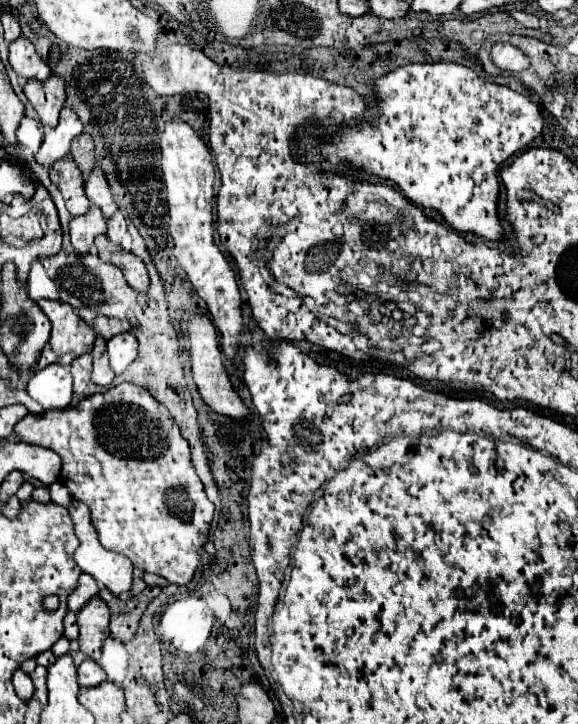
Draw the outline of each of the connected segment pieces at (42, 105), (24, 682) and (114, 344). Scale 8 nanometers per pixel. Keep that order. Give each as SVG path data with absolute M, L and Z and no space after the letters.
M51 75L45 83L37 83L33 79L33 81L27 81L27 85L23 87L23 93L33 105L33 109L37 111L43 127L45 129L57 127L59 111L63 109L63 103L65 103L65 81L57 75Z
M17 669L15 675L13 675L13 685L15 685L17 695L23 701L29 701L31 699L31 695L33 695L33 683L31 683L31 677L27 673L23 673L21 669Z
M121 333L107 341L109 365L111 369L121 375L137 357L137 339L133 333Z

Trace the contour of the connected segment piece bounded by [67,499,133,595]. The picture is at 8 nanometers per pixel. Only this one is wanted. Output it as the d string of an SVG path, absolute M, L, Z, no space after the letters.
M71 499L69 503L69 515L71 515L71 521L73 521L73 527L75 527L75 535L79 539L79 547L77 551L73 553L73 559L75 563L81 567L83 573L89 573L97 583L105 585L113 595L119 595L119 593L125 593L131 589L131 579L133 579L133 565L131 561L121 555L121 553L115 553L115 551L109 551L105 549L99 539L97 539L97 531L95 527L91 525L91 519L89 519L89 509L77 501L77 499Z

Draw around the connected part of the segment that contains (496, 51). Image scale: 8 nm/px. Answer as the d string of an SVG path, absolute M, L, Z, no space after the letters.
M497 43L491 51L493 61L497 67L505 69L505 71L521 71L525 67L529 67L529 59L525 53L521 53L517 47L509 45L509 43Z

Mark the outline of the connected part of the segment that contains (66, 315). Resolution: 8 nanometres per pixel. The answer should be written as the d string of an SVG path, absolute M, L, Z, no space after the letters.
M41 299L37 301L37 305L53 325L51 339L39 357L39 367L47 367L49 363L69 365L73 359L93 349L93 329L85 321L81 321L79 315L73 313L71 305L49 299Z

